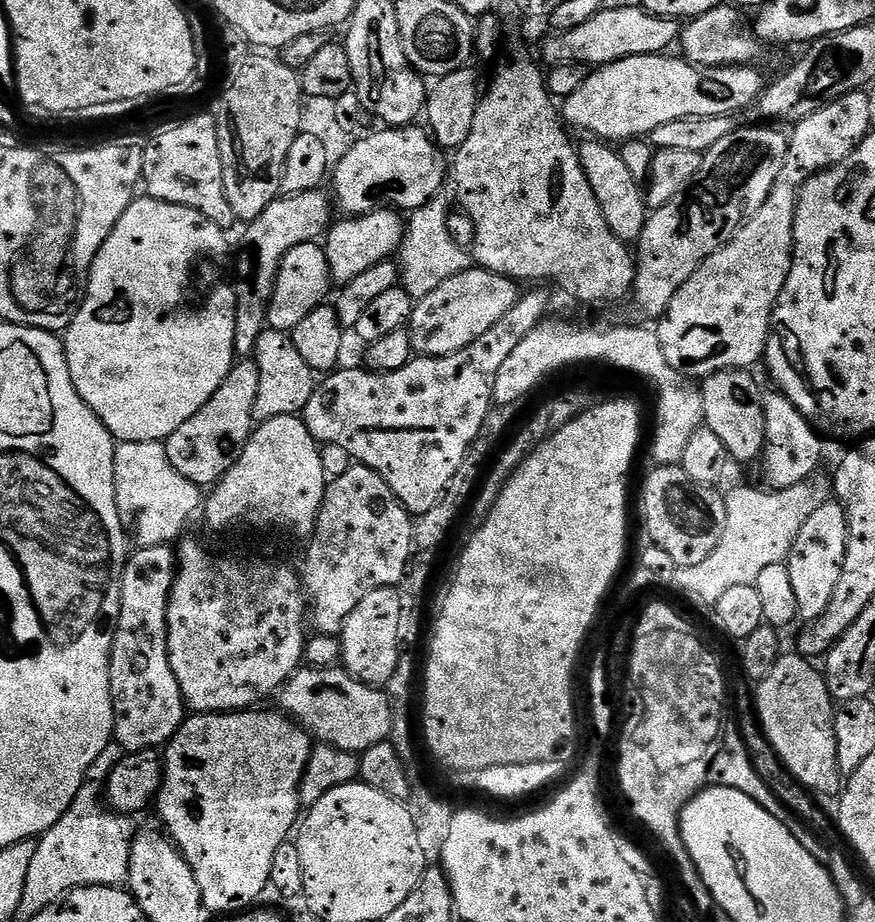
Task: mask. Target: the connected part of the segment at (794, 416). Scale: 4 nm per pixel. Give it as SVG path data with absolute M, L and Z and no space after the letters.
M779 390L765 391L764 417L766 418L766 438L762 453L764 480L769 489L783 489L797 486L821 467L824 444L821 433L798 411L792 402Z

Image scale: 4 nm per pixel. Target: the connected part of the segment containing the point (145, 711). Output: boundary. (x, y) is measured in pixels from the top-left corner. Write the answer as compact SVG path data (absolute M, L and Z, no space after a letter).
M163 544L136 548L122 570L118 626L110 654L110 690L112 734L125 753L163 749L186 719L182 690L168 657L168 607L177 563L177 553Z

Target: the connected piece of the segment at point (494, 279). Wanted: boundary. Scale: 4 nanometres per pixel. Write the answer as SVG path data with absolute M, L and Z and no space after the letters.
M479 266L446 278L442 286L430 288L422 299L415 301L410 321L413 353L421 356L454 354L470 342L482 338L490 326L502 322L520 301L522 288L515 280Z

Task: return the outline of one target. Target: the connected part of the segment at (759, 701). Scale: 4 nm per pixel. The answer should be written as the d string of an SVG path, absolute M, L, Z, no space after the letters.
M799 654L781 655L769 676L758 684L754 703L761 728L788 767L793 778L809 793L839 793L842 777L838 766L838 742L834 742L834 701L828 693L825 675L811 659Z

